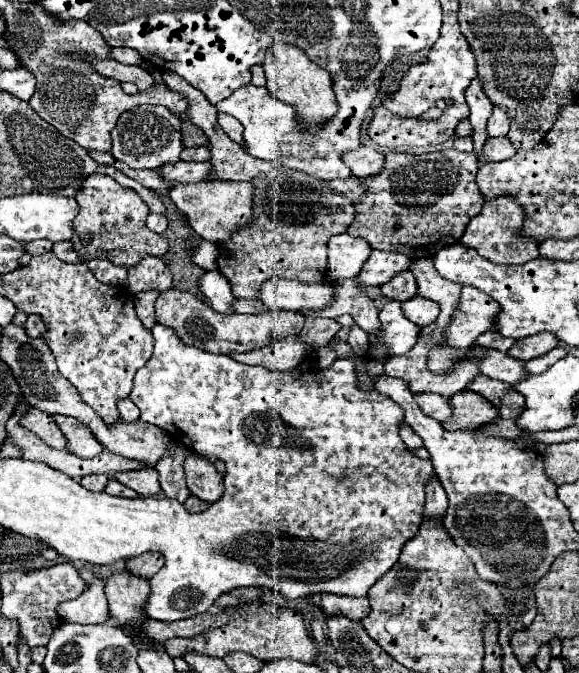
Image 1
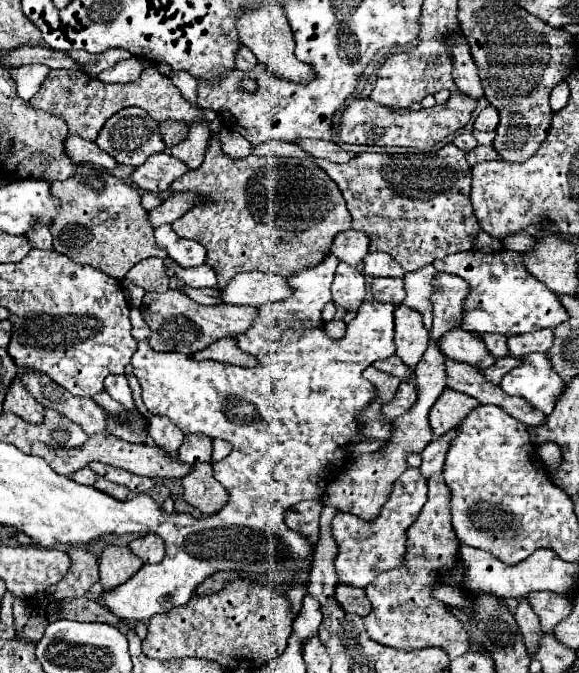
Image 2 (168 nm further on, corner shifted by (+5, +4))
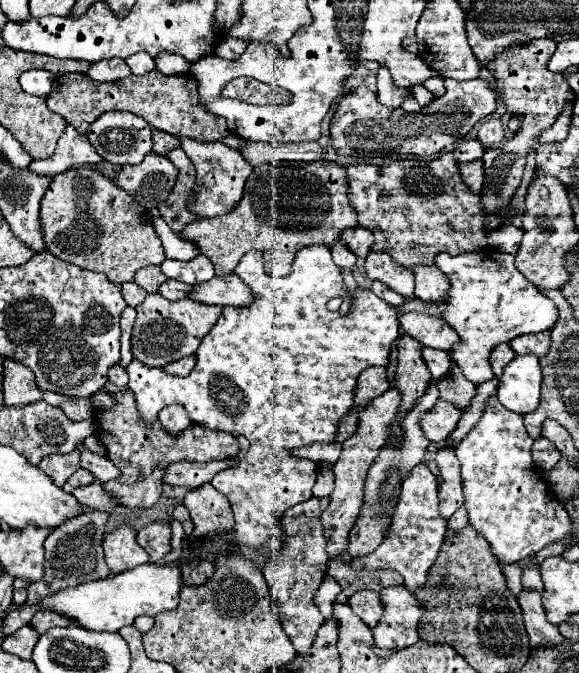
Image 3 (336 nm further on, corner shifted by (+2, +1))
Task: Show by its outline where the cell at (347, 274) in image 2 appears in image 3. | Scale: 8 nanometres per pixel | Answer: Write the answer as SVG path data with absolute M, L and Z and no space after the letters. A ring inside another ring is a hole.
M338 240L338 242L334 244L332 256L334 256L334 262L336 262L340 268L350 270L350 272L356 270L356 260L358 260L358 258L356 258L356 256L342 244L342 240Z

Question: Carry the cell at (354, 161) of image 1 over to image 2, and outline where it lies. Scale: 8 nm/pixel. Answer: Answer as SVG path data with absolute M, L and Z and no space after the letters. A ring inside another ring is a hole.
M297 139L295 141L305 153L309 153L311 157L321 157L333 163L347 163L349 159L353 159L353 153L343 151L337 143L333 141L315 141L315 139Z

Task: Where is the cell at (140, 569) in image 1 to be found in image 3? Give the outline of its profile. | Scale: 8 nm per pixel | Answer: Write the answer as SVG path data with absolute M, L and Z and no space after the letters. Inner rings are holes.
M162 522L148 524L138 532L138 544L148 552L150 562L160 562L170 552L170 526Z

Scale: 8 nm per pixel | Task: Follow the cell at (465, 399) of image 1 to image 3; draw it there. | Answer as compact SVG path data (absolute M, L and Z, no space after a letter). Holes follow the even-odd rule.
M438 400L434 404L434 408L430 412L426 412L426 418L422 418L420 426L424 430L424 436L430 442L440 444L456 428L460 416L462 416L462 412L458 406L454 406L452 402L446 402L446 400Z

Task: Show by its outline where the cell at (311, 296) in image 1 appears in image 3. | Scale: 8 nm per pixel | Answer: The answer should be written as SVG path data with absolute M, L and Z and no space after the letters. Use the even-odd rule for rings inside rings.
M234 274L220 276L206 284L194 286L190 298L204 304L218 304L218 306L248 306L254 302L252 288Z

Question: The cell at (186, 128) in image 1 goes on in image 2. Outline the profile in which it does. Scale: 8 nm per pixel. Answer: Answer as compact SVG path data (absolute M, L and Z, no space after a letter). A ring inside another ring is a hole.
M167 121L167 123L161 123L161 137L165 139L165 147L173 147L177 145L179 141L187 139L187 133L189 133L189 127L183 127L183 123L179 121Z

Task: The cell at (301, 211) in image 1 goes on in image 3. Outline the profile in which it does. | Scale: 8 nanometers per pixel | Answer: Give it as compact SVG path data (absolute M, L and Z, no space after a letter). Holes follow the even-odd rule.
M282 162L282 164L260 164L252 170L248 176L248 184L244 186L242 200L228 212L226 216L214 216L214 218L200 218L190 224L186 224L178 236L182 240L194 242L200 252L214 264L216 276L232 274L240 262L240 258L250 252L258 250L264 256L264 264L270 276L286 276L292 268L292 262L298 254L298 250L322 244L332 248L334 242L340 238L340 234L348 228L358 226L356 212L350 208L348 196L346 196L346 172L342 166L334 162Z

